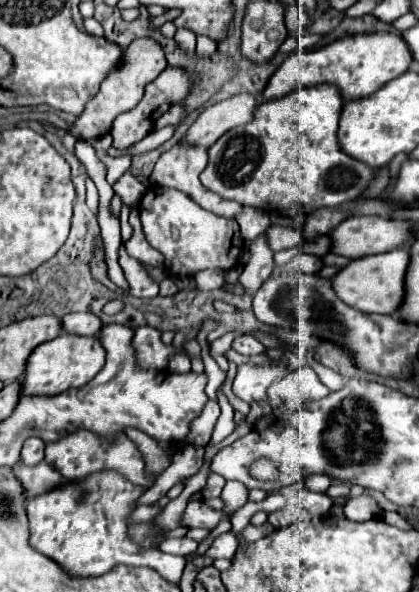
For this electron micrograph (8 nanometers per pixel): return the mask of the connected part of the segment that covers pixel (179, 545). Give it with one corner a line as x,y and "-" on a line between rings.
174,538
174,540
166,540
160,544
160,550
166,554
176,554
176,556
188,556
192,552
196,552
198,544
190,538

